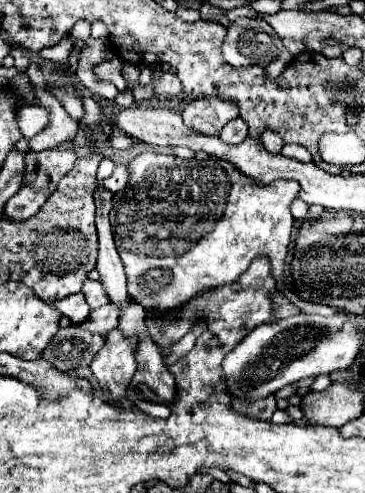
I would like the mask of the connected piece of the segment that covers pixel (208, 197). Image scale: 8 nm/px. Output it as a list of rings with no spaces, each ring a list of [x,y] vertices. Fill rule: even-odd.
[[[144,152],[140,156],[136,156],[130,162],[130,180],[126,184],[126,188],[118,194],[114,194],[112,200],[112,212],[110,212],[110,224],[112,224],[112,232],[114,232],[114,240],[116,240],[116,248],[118,254],[124,262],[126,268],[126,276],[128,276],[128,294],[134,302],[142,304],[144,308],[158,308],[158,310],[168,310],[168,308],[178,308],[184,302],[190,300],[190,296],[196,296],[196,292],[200,292],[202,288],[210,288],[210,286],[222,286],[222,284],[230,284],[236,282],[238,276],[250,266],[250,262],[256,256],[268,256],[272,270],[274,270],[274,278],[278,280],[278,288],[284,288],[284,294],[288,292],[288,288],[282,284],[282,268],[284,268],[284,260],[288,254],[288,244],[290,244],[290,234],[292,234],[292,224],[294,218],[290,214],[290,204],[298,198],[298,182],[296,180],[276,180],[274,184],[254,184],[254,180],[246,180],[246,176],[242,176],[242,172],[238,172],[238,168],[234,168],[234,164],[230,164],[228,160],[214,160],[214,156],[206,156],[206,158],[192,158],[192,160],[184,160],[178,156],[168,156],[168,154],[154,154],[154,152]],[[154,270],[168,270],[172,274],[152,274]]]

